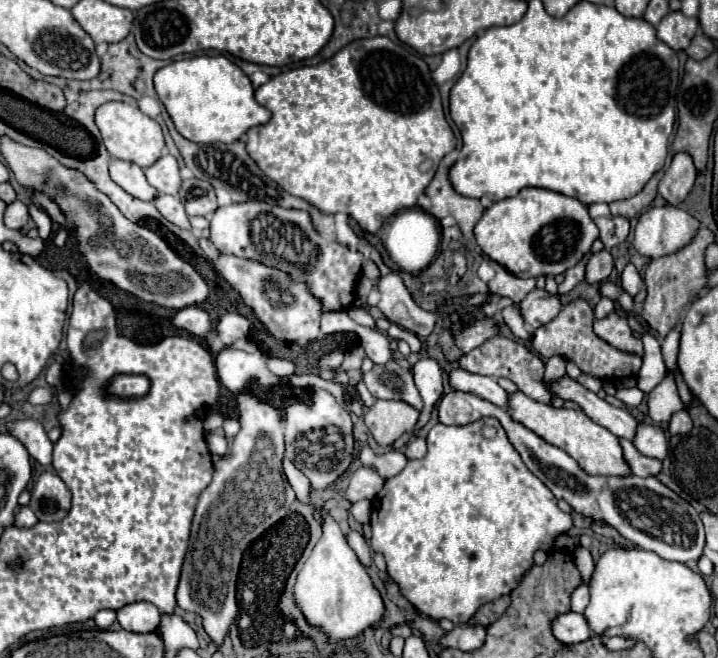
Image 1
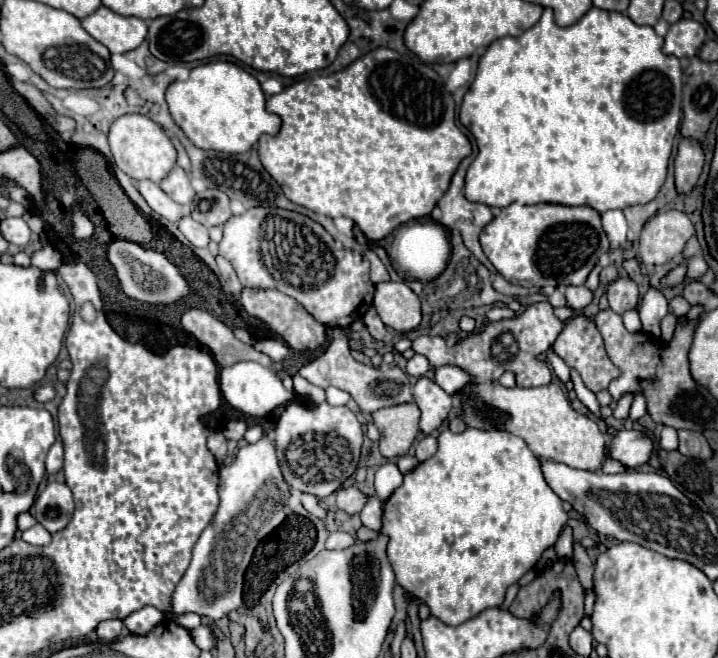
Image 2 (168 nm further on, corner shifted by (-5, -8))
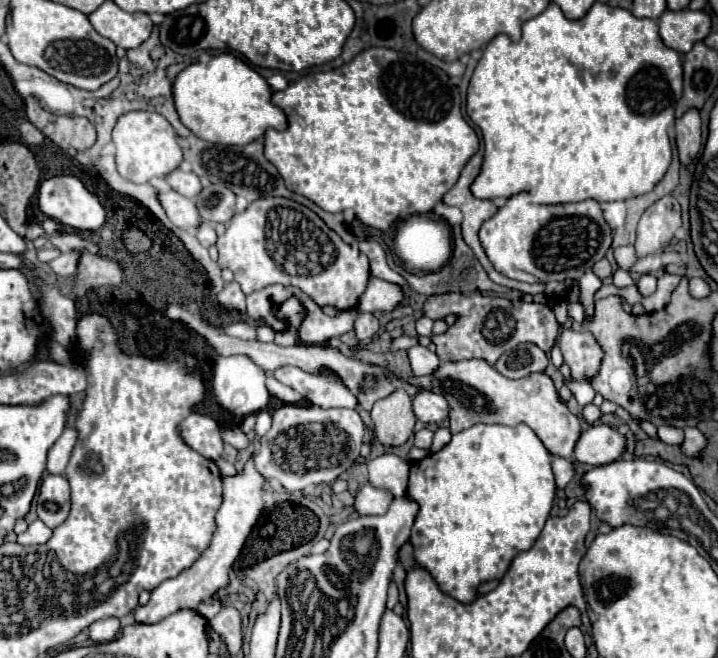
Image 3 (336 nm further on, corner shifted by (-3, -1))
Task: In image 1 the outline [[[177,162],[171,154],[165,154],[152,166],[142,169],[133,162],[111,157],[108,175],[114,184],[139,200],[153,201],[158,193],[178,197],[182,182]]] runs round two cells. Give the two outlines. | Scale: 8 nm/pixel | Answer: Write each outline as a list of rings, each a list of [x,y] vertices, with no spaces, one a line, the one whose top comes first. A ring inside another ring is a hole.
[[[165,154],[160,156],[152,166],[144,169],[147,182],[158,190],[158,193],[178,197],[182,182],[177,162],[171,154]]]
[[[111,157],[108,164],[108,175],[117,184],[134,198],[143,201],[153,201],[158,190],[147,182],[144,169],[133,162],[126,162],[120,158]]]

